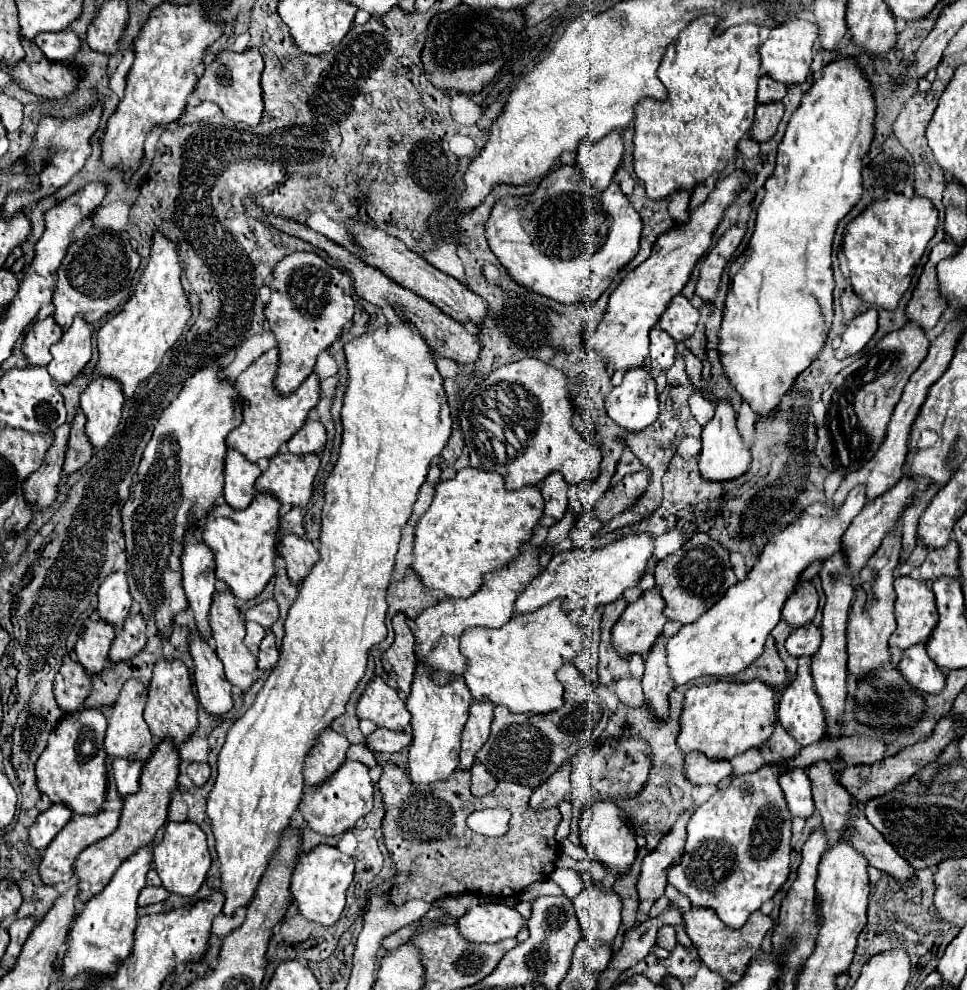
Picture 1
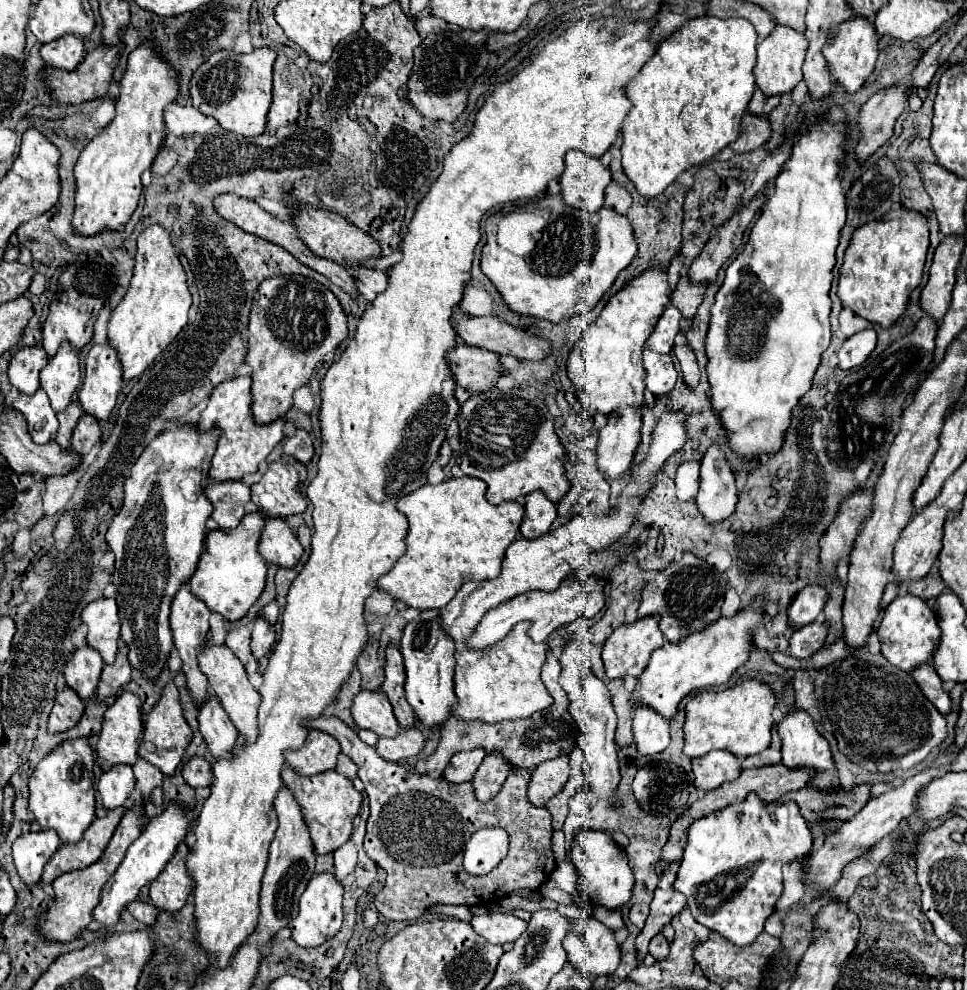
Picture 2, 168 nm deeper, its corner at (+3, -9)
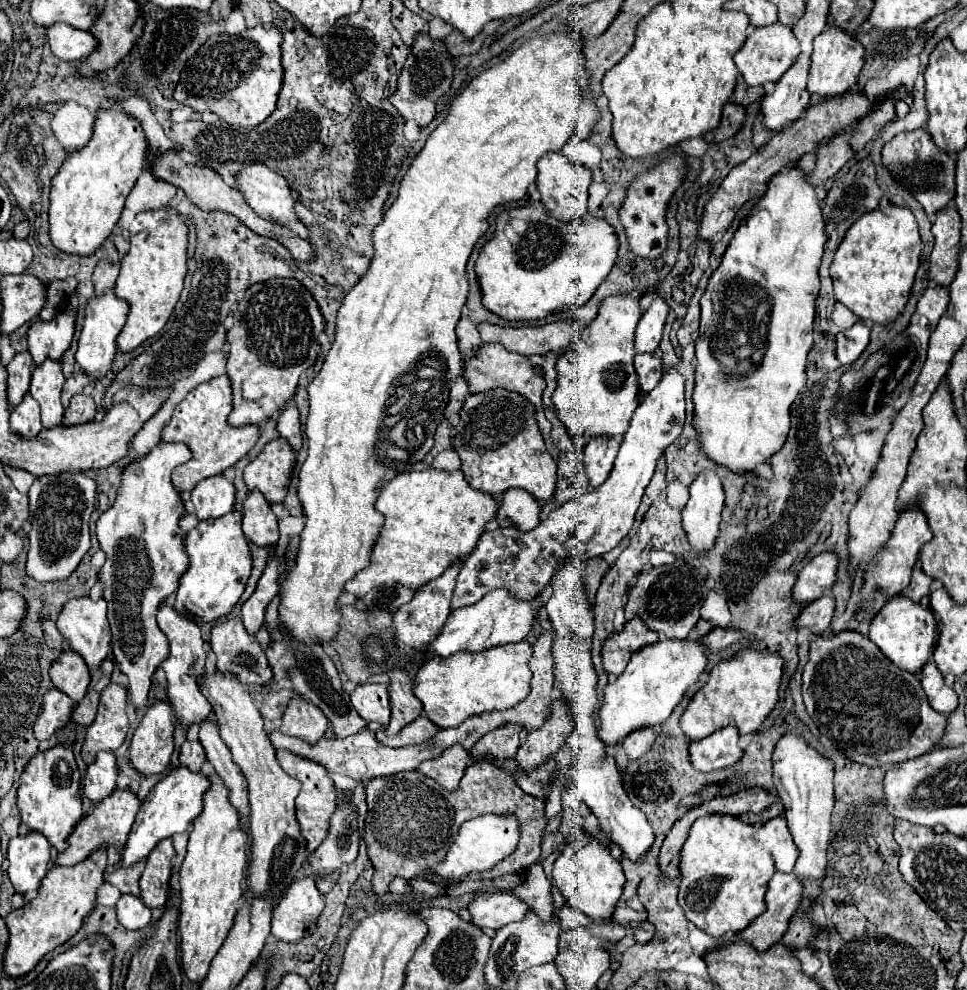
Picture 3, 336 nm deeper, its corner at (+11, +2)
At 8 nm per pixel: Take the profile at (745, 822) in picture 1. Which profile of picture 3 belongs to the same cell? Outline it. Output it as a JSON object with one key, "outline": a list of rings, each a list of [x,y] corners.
{"outline":[[[705,815],[693,823],[689,839],[681,849],[679,905],[685,911],[685,917],[711,937],[721,937],[729,931],[743,931],[755,917],[765,911],[765,893],[769,879],[776,870],[791,873],[795,861],[797,847],[783,817],[775,817],[769,823],[747,825],[733,815]]]}

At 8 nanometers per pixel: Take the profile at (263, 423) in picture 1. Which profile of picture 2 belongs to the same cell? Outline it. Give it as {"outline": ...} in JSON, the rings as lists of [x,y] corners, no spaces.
{"outline":[[[239,376],[227,382],[221,382],[211,398],[207,408],[201,412],[201,418],[197,426],[201,430],[209,430],[211,426],[221,428],[221,438],[217,442],[215,456],[211,460],[211,470],[209,476],[213,480],[241,480],[245,474],[253,474],[259,470],[259,466],[267,460],[267,456],[273,452],[273,448],[283,440],[285,432],[285,422],[283,418],[269,422],[269,424],[259,424],[253,418],[251,412],[251,378],[249,376]]]}

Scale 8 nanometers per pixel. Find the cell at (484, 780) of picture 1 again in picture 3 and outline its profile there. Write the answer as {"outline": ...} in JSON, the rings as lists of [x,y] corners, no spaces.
{"outline":[[[507,723],[505,727],[497,727],[495,731],[485,733],[483,739],[473,745],[471,757],[473,759],[485,757],[485,755],[491,755],[495,759],[515,757],[521,745],[519,735],[521,735],[521,727],[517,727],[517,723]]]}

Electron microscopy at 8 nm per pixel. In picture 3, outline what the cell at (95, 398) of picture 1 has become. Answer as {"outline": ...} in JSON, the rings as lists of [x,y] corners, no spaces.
{"outline":[[[107,289],[103,295],[99,297],[91,297],[85,305],[85,321],[81,327],[81,335],[79,335],[79,349],[75,353],[75,359],[79,363],[79,367],[91,375],[93,379],[101,379],[107,369],[113,363],[115,351],[117,351],[117,335],[121,331],[121,327],[125,325],[129,313],[129,303],[125,303],[125,299],[117,299],[113,289]]]}

